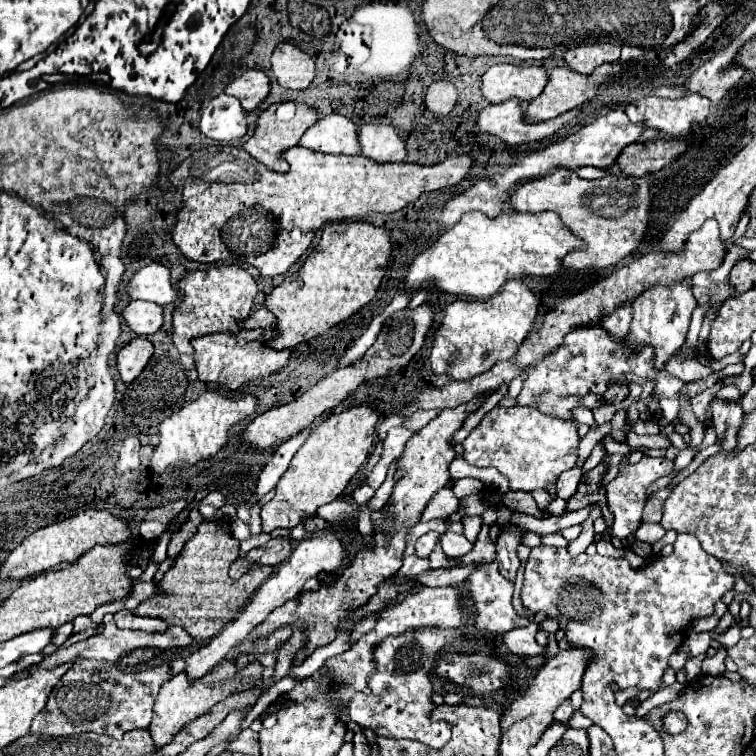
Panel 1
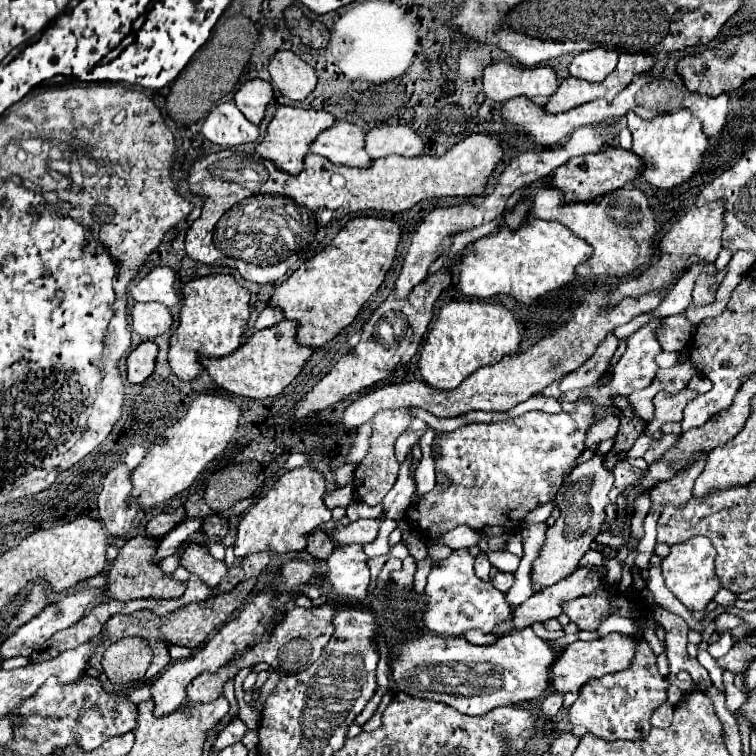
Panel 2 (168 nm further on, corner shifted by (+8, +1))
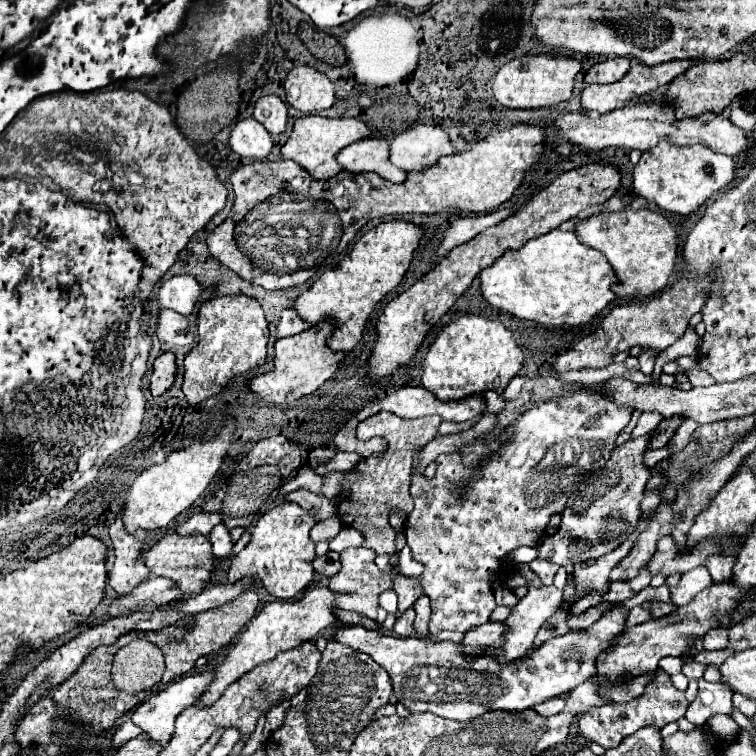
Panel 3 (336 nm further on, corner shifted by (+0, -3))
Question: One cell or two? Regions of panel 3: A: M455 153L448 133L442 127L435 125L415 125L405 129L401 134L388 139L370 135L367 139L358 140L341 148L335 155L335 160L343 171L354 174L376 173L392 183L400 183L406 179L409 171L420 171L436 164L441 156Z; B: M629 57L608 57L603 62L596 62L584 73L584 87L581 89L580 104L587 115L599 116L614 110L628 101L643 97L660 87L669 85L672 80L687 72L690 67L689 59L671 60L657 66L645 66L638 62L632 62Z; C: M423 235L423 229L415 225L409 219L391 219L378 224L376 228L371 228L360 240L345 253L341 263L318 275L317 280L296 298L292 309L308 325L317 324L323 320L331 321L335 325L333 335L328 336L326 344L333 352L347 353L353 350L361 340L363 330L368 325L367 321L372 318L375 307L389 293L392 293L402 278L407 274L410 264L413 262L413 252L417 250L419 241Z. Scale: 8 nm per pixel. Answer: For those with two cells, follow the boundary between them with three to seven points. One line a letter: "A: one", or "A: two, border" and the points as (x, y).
A: two, border (389, 140), (388, 158), (397, 167), (407, 172)
B: two, border (631, 65), (621, 78), (616, 81), (605, 84), (584, 85)
C: one

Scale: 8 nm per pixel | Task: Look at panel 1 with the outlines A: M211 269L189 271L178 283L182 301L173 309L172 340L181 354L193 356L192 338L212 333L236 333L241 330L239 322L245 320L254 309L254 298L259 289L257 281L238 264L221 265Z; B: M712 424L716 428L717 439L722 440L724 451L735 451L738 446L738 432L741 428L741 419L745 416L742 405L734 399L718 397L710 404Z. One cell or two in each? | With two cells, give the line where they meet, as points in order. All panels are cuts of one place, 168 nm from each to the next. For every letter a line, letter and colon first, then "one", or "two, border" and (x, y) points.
A: one
B: one

